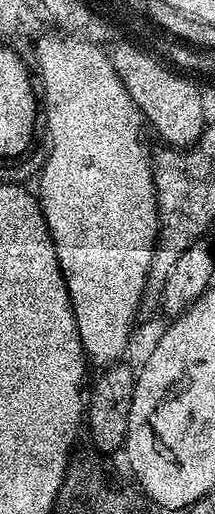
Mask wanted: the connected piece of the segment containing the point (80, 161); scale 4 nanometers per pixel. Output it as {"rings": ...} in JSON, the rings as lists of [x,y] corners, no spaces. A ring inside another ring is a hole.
{"rings":[[[60,39],[60,43],[52,43],[55,50],[49,50],[48,43],[40,48],[48,87],[59,91],[48,90],[49,119],[52,119],[56,147],[47,175],[38,186],[38,198],[64,274],[80,339],[88,343],[88,351],[96,359],[115,363],[125,358],[124,350],[132,339],[132,326],[136,323],[140,302],[146,296],[148,270],[160,237],[160,210],[152,176],[154,155],[151,150],[148,152],[148,143],[144,140],[144,114],[130,97],[108,56],[90,40]]]}

